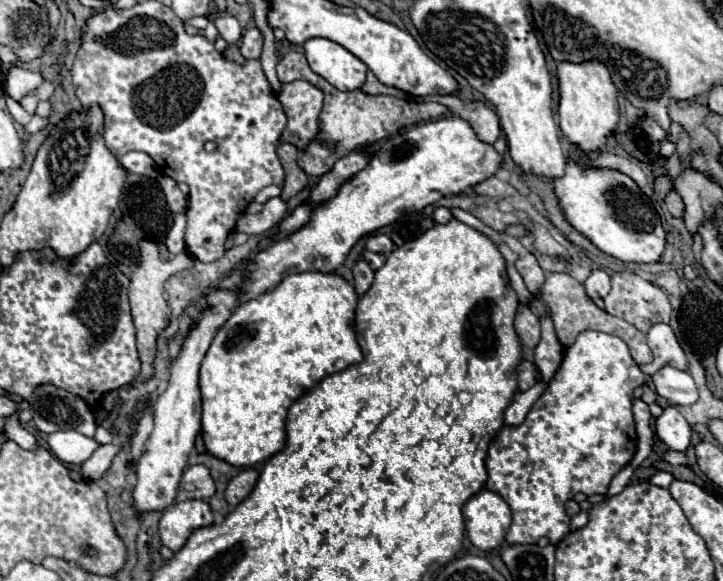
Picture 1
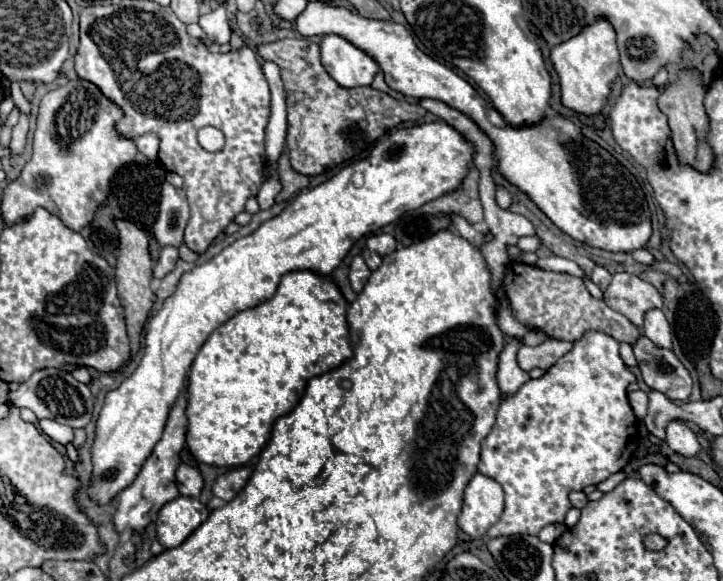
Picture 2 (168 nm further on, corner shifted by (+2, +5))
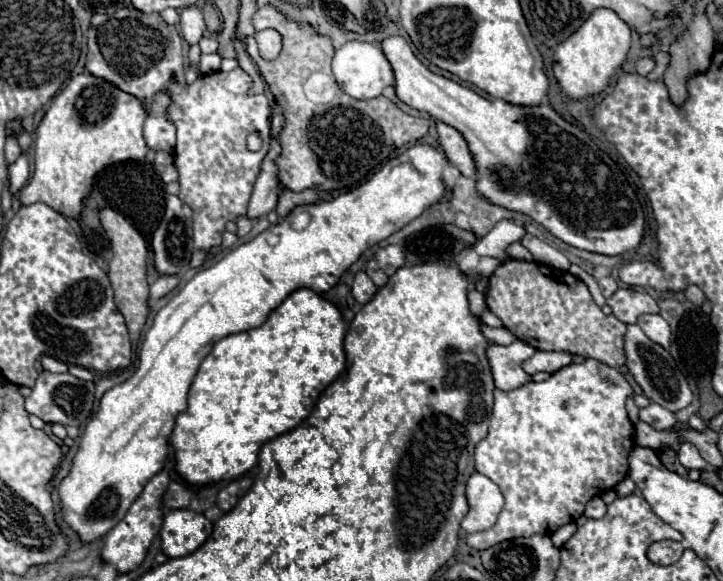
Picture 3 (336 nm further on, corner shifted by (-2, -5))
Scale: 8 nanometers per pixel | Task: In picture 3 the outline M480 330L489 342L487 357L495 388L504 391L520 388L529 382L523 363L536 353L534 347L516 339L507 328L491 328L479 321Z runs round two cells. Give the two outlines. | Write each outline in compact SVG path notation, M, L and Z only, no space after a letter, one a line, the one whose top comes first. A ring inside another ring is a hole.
M481 320L479 321L479 324L482 335L484 335L484 338L486 338L491 344L509 346L514 340L517 340L507 328L491 328L491 326L484 324Z
M514 340L509 346L489 343L487 357L495 388L504 391L520 388L529 382L523 363L536 353L534 347L522 340Z

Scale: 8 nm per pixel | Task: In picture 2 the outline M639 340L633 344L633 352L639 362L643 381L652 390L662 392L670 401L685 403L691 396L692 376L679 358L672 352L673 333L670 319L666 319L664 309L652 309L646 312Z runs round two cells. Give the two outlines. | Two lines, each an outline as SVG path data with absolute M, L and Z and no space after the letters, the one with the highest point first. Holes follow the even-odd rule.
M652 309L646 312L641 333L659 348L672 349L673 333L670 319L666 319L664 309Z
M645 334L633 344L633 352L647 386L662 392L670 401L685 403L691 396L692 376L672 351L655 346Z

